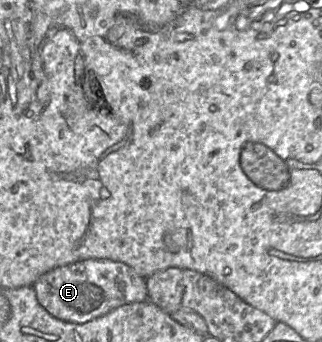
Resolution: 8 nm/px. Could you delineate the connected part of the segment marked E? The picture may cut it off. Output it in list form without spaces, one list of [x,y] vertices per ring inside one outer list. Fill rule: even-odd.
[[[90,258],[57,267],[32,285],[39,304],[52,316],[66,322],[85,323],[108,312],[148,299],[146,279],[123,262]]]

